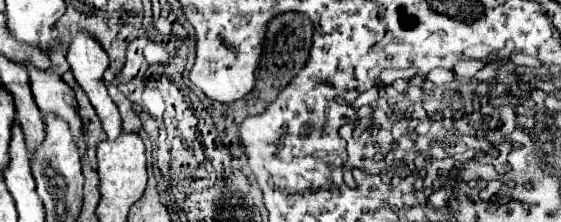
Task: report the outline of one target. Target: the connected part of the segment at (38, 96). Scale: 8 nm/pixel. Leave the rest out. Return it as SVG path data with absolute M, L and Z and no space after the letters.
M29 69L29 81L31 81L31 91L33 91L39 111L43 115L55 115L63 119L69 125L73 143L77 143L83 125L77 113L73 89L65 85L59 75L39 71L39 69Z

